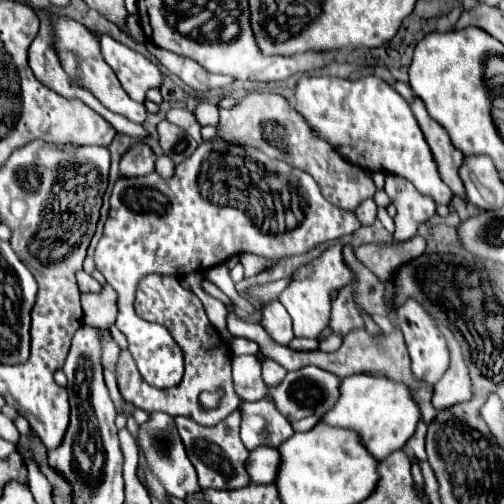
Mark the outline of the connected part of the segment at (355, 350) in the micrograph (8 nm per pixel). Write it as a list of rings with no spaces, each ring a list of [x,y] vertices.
[[[235,313],[229,315],[229,321],[227,321],[227,329],[233,337],[249,337],[253,341],[259,341],[259,347],[261,347],[261,353],[265,357],[271,357],[275,359],[277,363],[281,363],[287,371],[295,371],[295,369],[301,369],[305,365],[315,365],[315,367],[321,367],[325,371],[331,371],[333,375],[337,377],[349,377],[353,373],[363,373],[363,371],[373,371],[373,373],[381,373],[381,375],[387,375],[389,379],[397,379],[399,383],[407,383],[407,387],[411,387],[411,395],[415,399],[415,403],[419,403],[419,411],[421,411],[421,417],[425,419],[425,423],[431,423],[431,419],[435,417],[435,407],[431,405],[431,395],[433,395],[433,387],[429,387],[427,383],[423,381],[415,381],[415,377],[411,375],[411,367],[409,367],[409,355],[407,355],[407,347],[403,343],[403,335],[397,327],[397,321],[393,319],[393,315],[389,315],[389,319],[393,321],[395,325],[395,333],[393,335],[385,335],[381,339],[373,339],[367,335],[367,331],[351,331],[349,335],[343,337],[343,345],[335,351],[335,353],[323,353],[323,351],[293,351],[289,349],[287,345],[279,345],[275,343],[267,331],[259,325],[259,323],[253,323],[253,321],[243,321],[239,319]]]

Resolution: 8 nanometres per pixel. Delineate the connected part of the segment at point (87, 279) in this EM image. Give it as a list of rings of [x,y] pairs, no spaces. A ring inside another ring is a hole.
[[[79,271],[77,273],[77,283],[79,283],[79,291],[81,293],[99,293],[103,289],[103,285],[99,281],[95,281],[89,273]]]

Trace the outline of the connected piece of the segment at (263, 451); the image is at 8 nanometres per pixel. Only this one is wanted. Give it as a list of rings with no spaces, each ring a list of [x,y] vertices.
[[[257,447],[247,457],[247,473],[251,483],[273,483],[279,467],[279,451],[273,447]]]

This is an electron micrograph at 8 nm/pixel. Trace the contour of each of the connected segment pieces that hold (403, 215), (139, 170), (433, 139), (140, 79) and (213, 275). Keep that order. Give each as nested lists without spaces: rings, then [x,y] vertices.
[[[387,175],[383,189],[397,209],[393,241],[411,239],[413,235],[417,235],[419,223],[435,215],[437,209],[435,201],[427,195],[421,195],[407,179],[397,175]]]
[[[145,141],[135,143],[121,157],[119,171],[123,177],[149,175],[151,171],[155,171],[155,159],[157,159],[157,155],[153,153],[153,149]]]
[[[417,95],[411,99],[409,103],[415,119],[419,121],[419,127],[435,155],[435,161],[439,165],[439,173],[443,175],[443,181],[453,189],[453,193],[457,197],[465,197],[465,189],[463,183],[457,175],[459,165],[463,163],[463,153],[451,143],[447,131],[443,131],[443,127],[439,123],[435,123],[435,119],[431,119],[431,115],[427,115],[427,107],[423,107],[423,101],[417,99]]]
[[[101,35],[101,51],[103,59],[111,65],[131,99],[145,101],[147,89],[161,85],[161,71],[145,55],[129,49],[109,35]]]
[[[217,265],[217,267],[209,269],[209,271],[205,273],[205,277],[207,277],[211,283],[215,283],[215,285],[217,285],[217,287],[219,287],[219,289],[233,301],[235,307],[241,307],[241,309],[245,309],[247,313],[255,313],[255,307],[235,291],[233,279],[229,277],[227,265]]]

